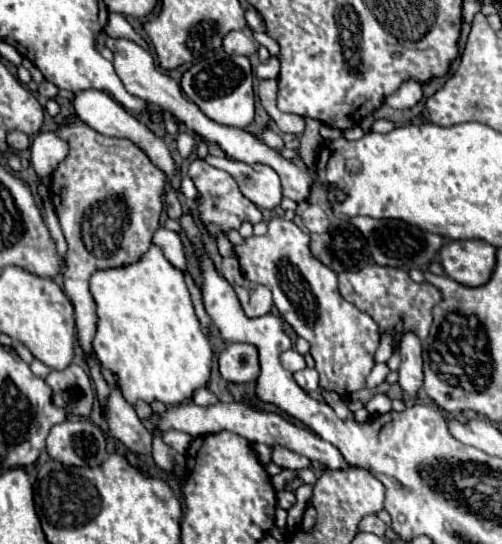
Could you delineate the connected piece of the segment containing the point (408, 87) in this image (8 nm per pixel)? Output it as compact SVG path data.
M409 79L395 93L387 95L385 103L393 109L409 109L421 101L421 95L423 95L423 85L419 81Z

